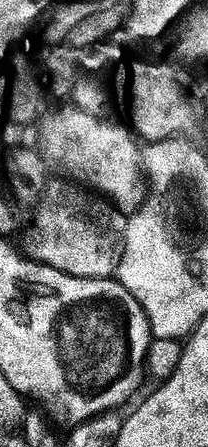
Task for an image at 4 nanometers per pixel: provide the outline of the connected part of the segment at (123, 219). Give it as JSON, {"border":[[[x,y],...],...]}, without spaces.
{"border":[[[76,188],[73,194],[67,194],[32,223],[26,234],[27,257],[41,266],[66,272],[66,276],[86,280],[112,278],[119,271],[126,252],[129,219],[111,202],[87,189]]]}

